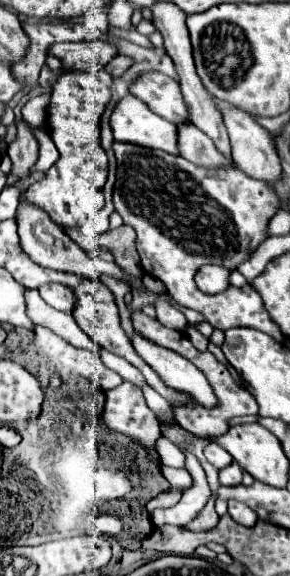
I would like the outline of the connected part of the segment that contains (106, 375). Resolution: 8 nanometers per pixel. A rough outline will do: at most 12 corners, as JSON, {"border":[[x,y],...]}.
{"border":[[43,326],[35,346],[45,358],[103,390],[123,382],[99,354],[75,348]]}

